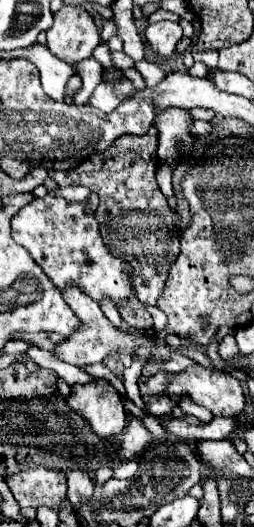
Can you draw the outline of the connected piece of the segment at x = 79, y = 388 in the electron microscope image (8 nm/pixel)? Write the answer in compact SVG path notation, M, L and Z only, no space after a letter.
M106 380L74 384L66 404L80 414L100 438L116 436L126 426L126 412L118 390Z

